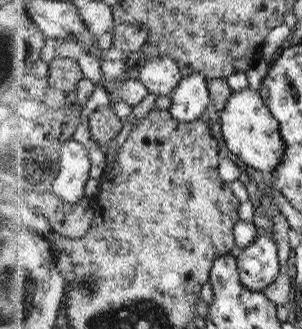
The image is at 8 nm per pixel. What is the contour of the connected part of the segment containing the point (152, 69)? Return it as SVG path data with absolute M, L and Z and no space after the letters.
M169 54L148 59L140 65L139 71L139 79L157 96L173 97L173 92L184 78L182 66Z

